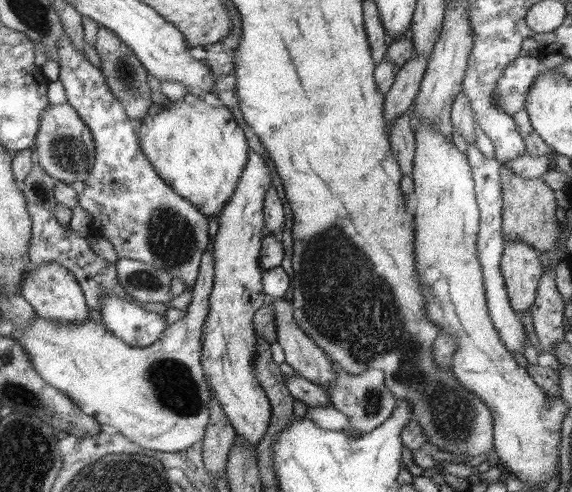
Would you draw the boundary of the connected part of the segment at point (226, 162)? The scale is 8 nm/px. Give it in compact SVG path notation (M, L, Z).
M187 93L181 100L167 99L162 105L153 104L143 116L138 139L143 154L156 168L165 183L185 200L189 200L205 218L217 217L235 194L239 177L248 161L250 150L243 129L234 114L225 106L212 106L203 95Z

